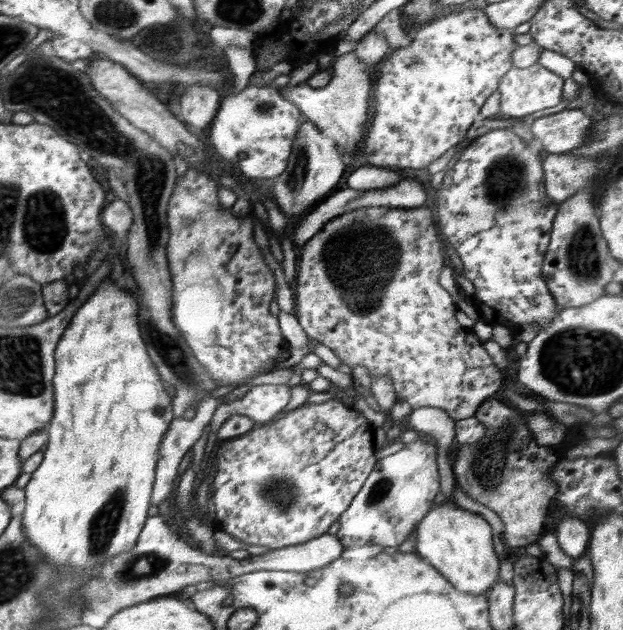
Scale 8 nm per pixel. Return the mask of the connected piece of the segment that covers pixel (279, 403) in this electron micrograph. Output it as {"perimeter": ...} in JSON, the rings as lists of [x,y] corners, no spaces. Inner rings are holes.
{"perimeter":[[[263,384],[253,386],[242,398],[230,404],[221,404],[211,417],[209,422],[211,431],[217,434],[219,427],[225,423],[225,419],[233,413],[245,415],[255,422],[267,423],[282,410],[291,400],[291,388],[289,385]]]}

